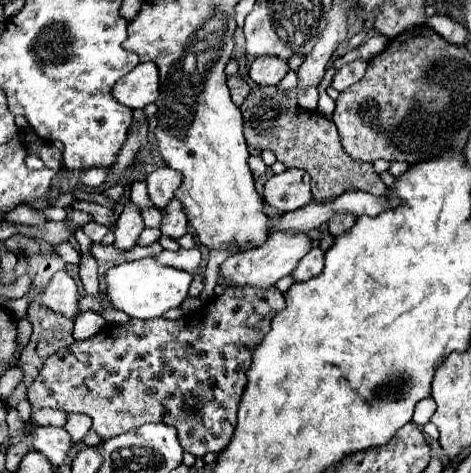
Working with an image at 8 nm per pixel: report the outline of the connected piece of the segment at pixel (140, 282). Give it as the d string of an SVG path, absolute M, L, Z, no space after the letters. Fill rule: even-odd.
M148 256L142 260L112 266L106 272L104 280L106 280L106 296L114 308L126 312L130 318L146 320L146 318L162 316L170 308L178 308L184 302L184 298L188 296L192 276L184 270L156 264L156 260L152 256Z

